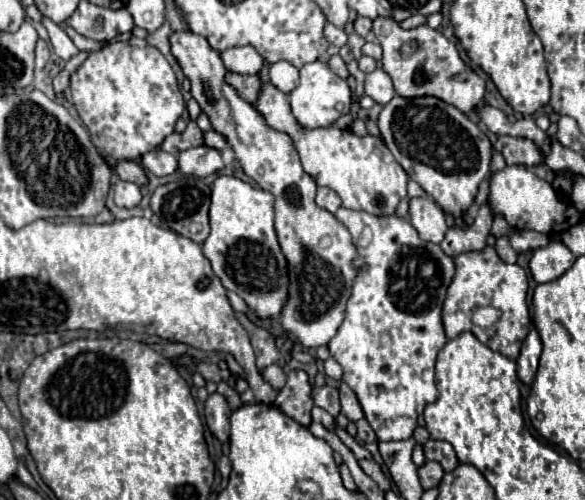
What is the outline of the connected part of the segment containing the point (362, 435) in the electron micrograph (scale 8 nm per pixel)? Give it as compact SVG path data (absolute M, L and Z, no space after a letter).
M365 418L357 422L357 440L359 440L359 442L365 442L365 444L369 444L369 442L377 442L375 432L371 430L371 426L367 424Z

